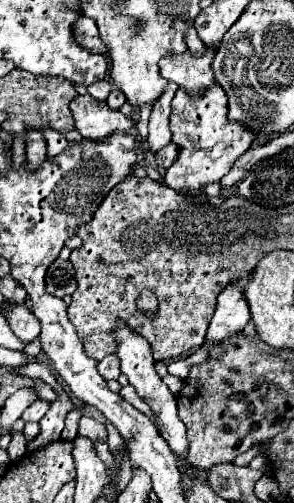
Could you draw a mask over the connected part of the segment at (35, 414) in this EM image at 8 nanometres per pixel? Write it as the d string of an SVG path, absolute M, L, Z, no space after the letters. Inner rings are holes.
M35 400L35 402L21 414L21 418L23 418L25 422L39 422L39 420L45 416L47 410L49 410L49 402Z

